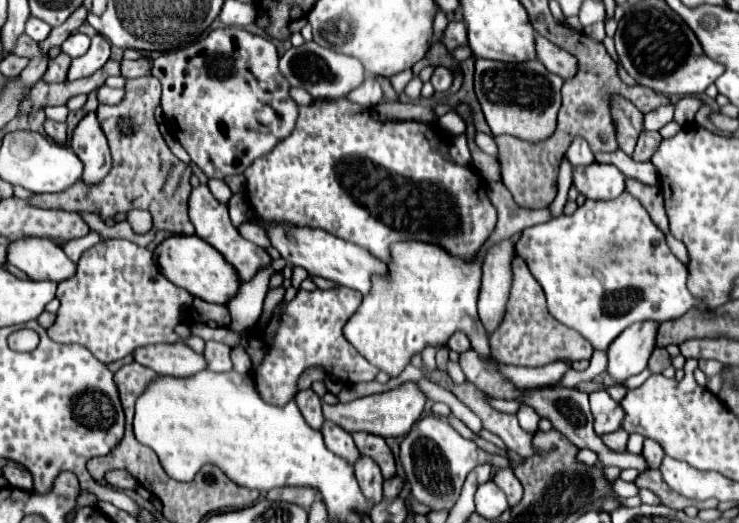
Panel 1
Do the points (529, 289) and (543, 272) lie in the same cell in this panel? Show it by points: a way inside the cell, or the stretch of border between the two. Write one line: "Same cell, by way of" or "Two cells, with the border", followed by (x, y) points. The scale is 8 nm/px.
Two cells, with the border (516, 256), (522, 257), (526, 261), (532, 276), (538, 280), (540, 286), (544, 289), (550, 314), (562, 324), (568, 326), (568, 328)

